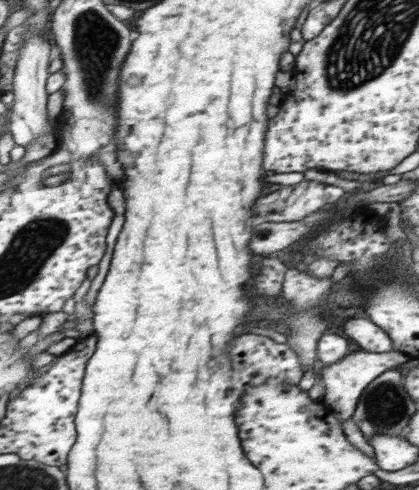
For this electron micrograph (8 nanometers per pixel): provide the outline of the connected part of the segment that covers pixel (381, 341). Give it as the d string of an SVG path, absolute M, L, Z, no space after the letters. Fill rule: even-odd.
M358 317L347 320L343 332L346 337L353 339L362 351L384 352L392 350L392 340L370 319Z

